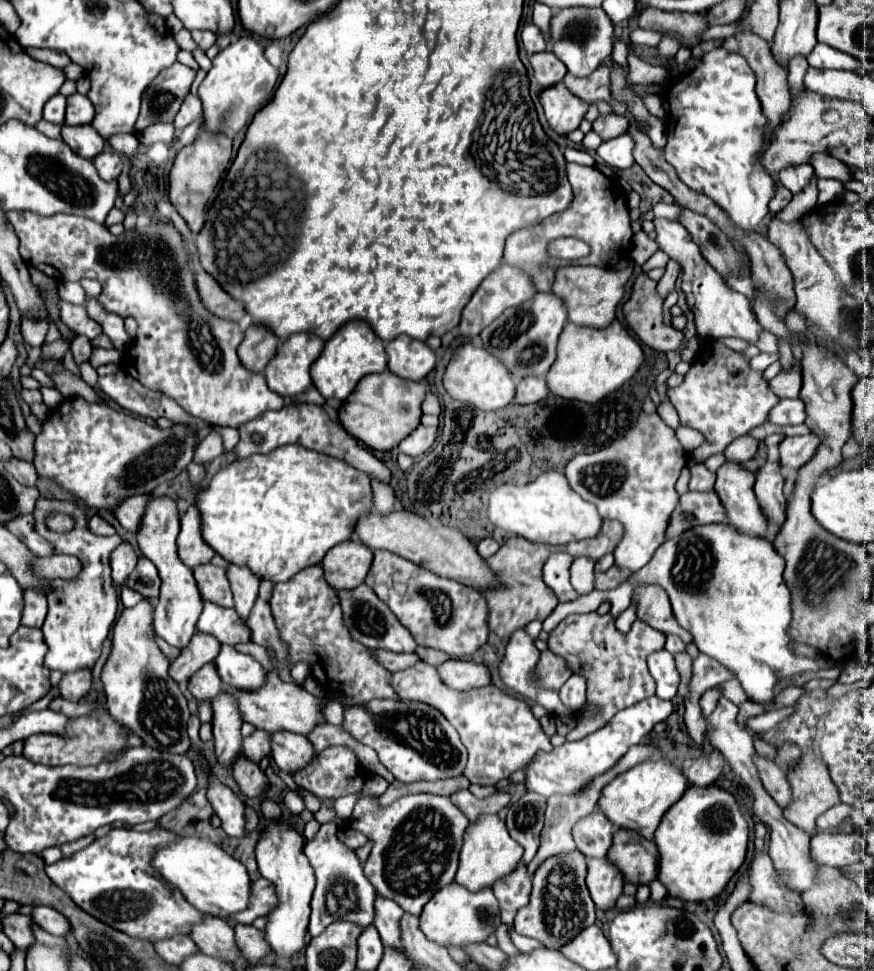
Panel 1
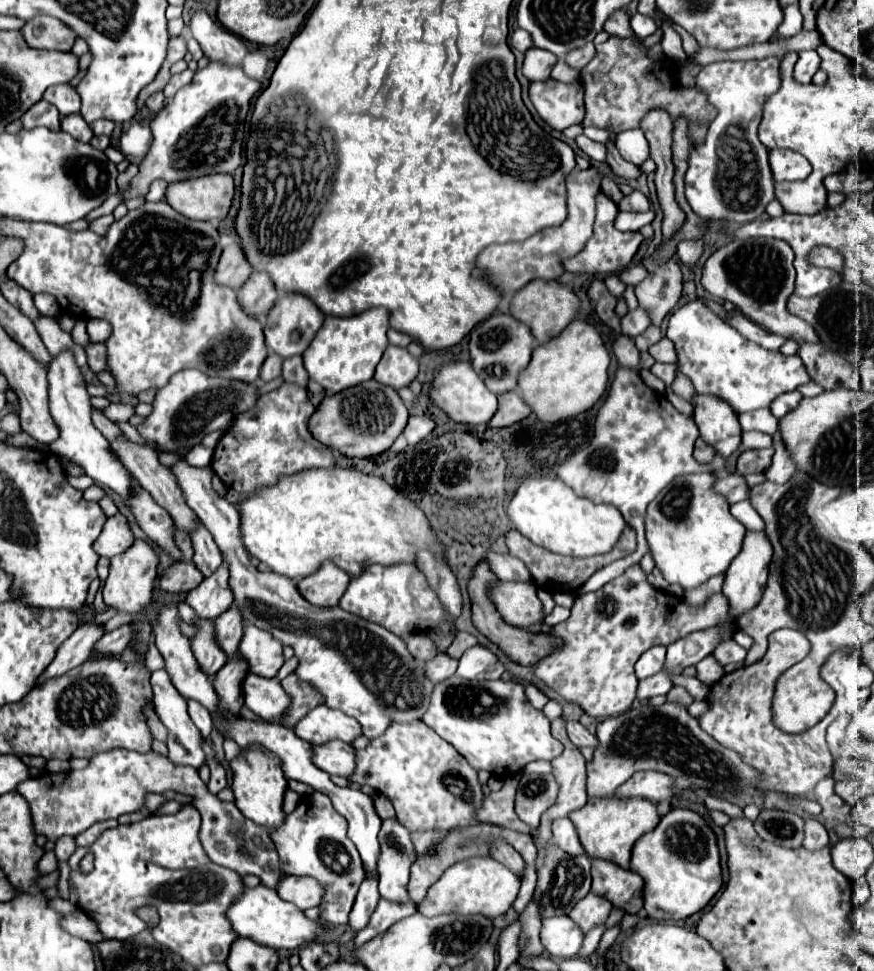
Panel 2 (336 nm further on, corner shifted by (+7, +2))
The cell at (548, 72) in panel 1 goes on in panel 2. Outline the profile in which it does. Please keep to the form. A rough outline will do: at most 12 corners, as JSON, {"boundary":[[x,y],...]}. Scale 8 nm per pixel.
{"boundary":[[531,47],[525,53],[523,75],[547,81],[557,55]]}

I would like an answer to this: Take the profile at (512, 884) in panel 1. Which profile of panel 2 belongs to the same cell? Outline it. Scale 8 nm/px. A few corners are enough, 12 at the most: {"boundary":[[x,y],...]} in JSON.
{"boundary":[[519,773],[485,797],[475,823],[507,827],[529,835],[513,811]]}

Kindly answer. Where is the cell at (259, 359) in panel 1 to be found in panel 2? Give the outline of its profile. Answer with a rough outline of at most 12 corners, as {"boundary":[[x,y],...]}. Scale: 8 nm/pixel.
{"boundary":[[253,271],[237,291],[247,315],[263,319],[279,299],[267,275]]}

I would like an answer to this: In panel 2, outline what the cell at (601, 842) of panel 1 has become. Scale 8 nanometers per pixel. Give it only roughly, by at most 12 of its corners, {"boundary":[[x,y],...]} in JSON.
{"boundary":[[571,819],[553,823],[557,845],[569,855],[585,855]]}

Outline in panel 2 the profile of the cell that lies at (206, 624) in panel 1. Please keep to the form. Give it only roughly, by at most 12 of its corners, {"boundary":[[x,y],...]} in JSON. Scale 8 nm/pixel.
{"boundary":[[247,625],[239,643],[249,671],[277,677],[283,647],[267,631]]}

